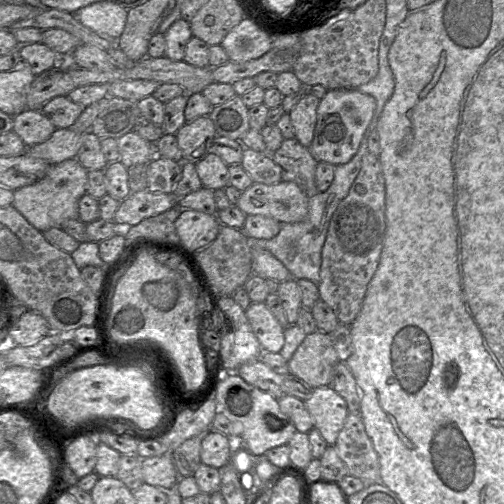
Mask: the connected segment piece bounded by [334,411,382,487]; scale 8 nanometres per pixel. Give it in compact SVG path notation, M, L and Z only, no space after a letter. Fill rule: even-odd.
M359 411L348 414L334 446L348 469L348 475L359 478L367 487L382 484L379 457Z

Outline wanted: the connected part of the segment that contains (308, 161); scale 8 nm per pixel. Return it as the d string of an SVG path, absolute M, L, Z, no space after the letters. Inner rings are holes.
M296 138L284 139L271 156L280 167L282 180L296 183L308 196L319 193L315 184L318 161L309 147L303 146Z

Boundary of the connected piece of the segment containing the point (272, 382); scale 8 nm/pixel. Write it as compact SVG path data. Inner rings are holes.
M261 359L247 361L235 371L249 384L272 394L275 398L281 398L282 375L274 372Z

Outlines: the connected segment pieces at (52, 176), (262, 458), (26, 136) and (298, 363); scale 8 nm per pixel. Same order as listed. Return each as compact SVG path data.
M76 158L51 165L45 176L33 184L13 191L12 206L39 231L60 228L69 219L79 219L78 203L87 191L88 170Z
M235 443L230 463L239 474L246 501L252 498L263 482L278 469L278 466L271 463L266 454L252 454L245 447L236 447Z
M26 109L13 117L13 131L26 147L43 143L55 130L54 124L41 110Z
M316 330L306 335L288 361L289 373L312 388L330 386L338 362L330 334Z

